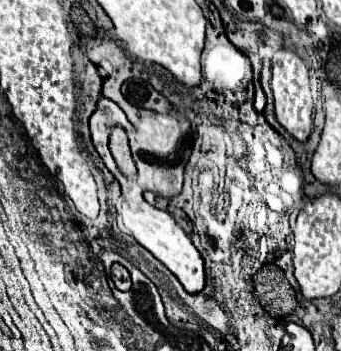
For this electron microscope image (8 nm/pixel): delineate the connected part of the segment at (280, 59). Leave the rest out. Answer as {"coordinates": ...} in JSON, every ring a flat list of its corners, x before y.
{"coordinates":[[287,48,275,52,271,60,271,90,275,96,275,116,279,124,299,142,305,142,313,130,313,96,309,90,309,70,305,62]]}

